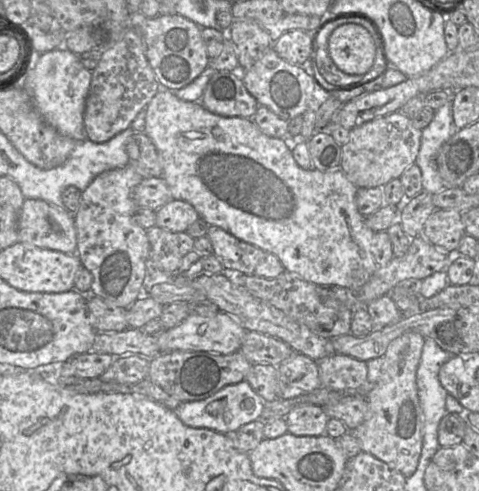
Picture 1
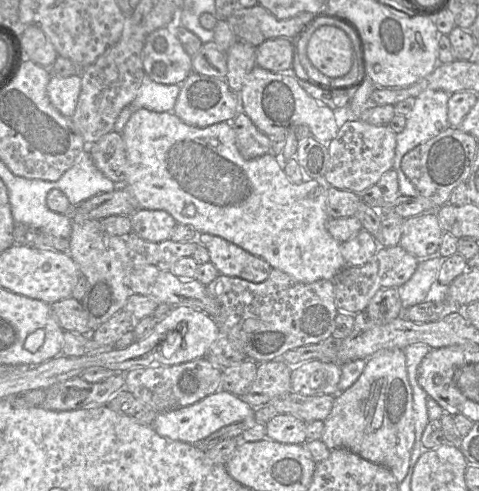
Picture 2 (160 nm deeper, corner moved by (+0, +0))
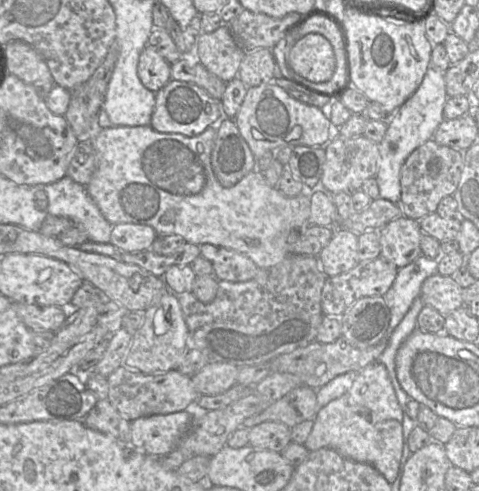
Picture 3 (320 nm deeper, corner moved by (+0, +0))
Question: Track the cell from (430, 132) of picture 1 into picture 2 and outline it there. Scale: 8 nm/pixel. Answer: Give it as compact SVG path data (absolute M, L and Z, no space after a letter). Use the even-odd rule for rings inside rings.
M427 90L421 93L415 98L412 110L406 115L404 130L396 135L392 169L397 173L400 195L418 196L415 187L401 169L401 161L409 151L450 127L447 117L449 96L441 90Z

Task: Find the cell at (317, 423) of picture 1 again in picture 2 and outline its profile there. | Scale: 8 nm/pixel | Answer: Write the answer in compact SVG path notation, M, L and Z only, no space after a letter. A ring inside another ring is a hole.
M278 414L266 424L266 438L284 444L307 442L306 423L291 414Z

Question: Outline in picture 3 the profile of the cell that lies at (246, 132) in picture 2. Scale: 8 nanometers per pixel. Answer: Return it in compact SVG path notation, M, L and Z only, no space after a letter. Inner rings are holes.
M221 118L211 153L213 172L223 187L231 187L256 169L257 159L242 137L235 119Z

